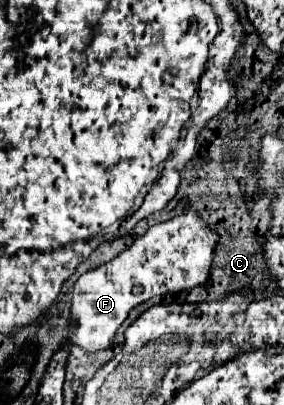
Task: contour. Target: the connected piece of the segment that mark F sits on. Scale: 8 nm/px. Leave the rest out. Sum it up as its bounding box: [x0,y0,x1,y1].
[68,211,218,353]

